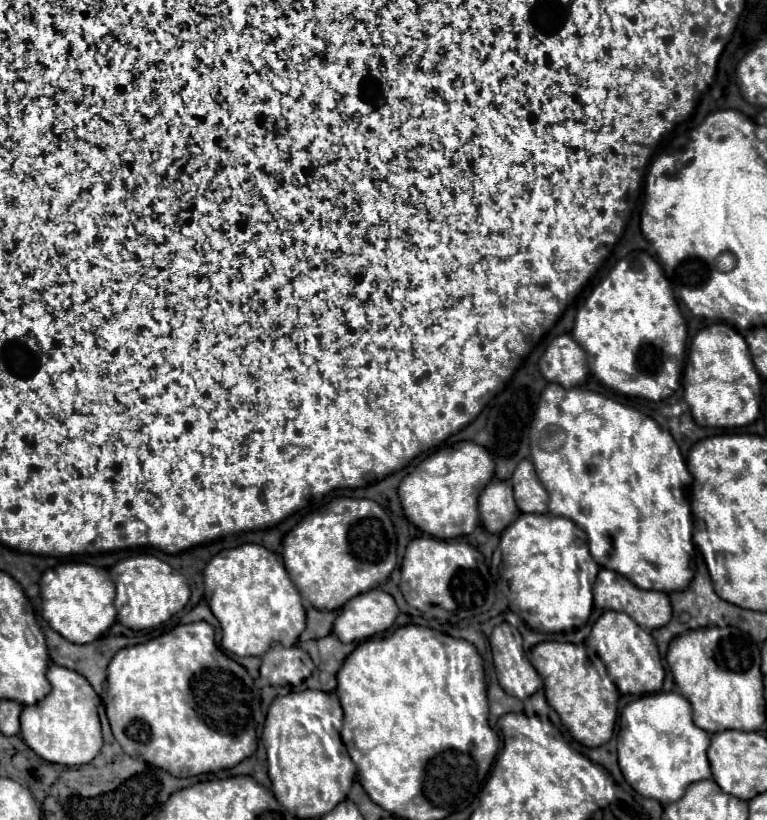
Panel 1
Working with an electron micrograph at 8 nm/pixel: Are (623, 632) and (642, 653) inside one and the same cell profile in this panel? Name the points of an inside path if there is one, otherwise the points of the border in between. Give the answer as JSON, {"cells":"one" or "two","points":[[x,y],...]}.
{"cells":"one","points":[[633,643]]}

